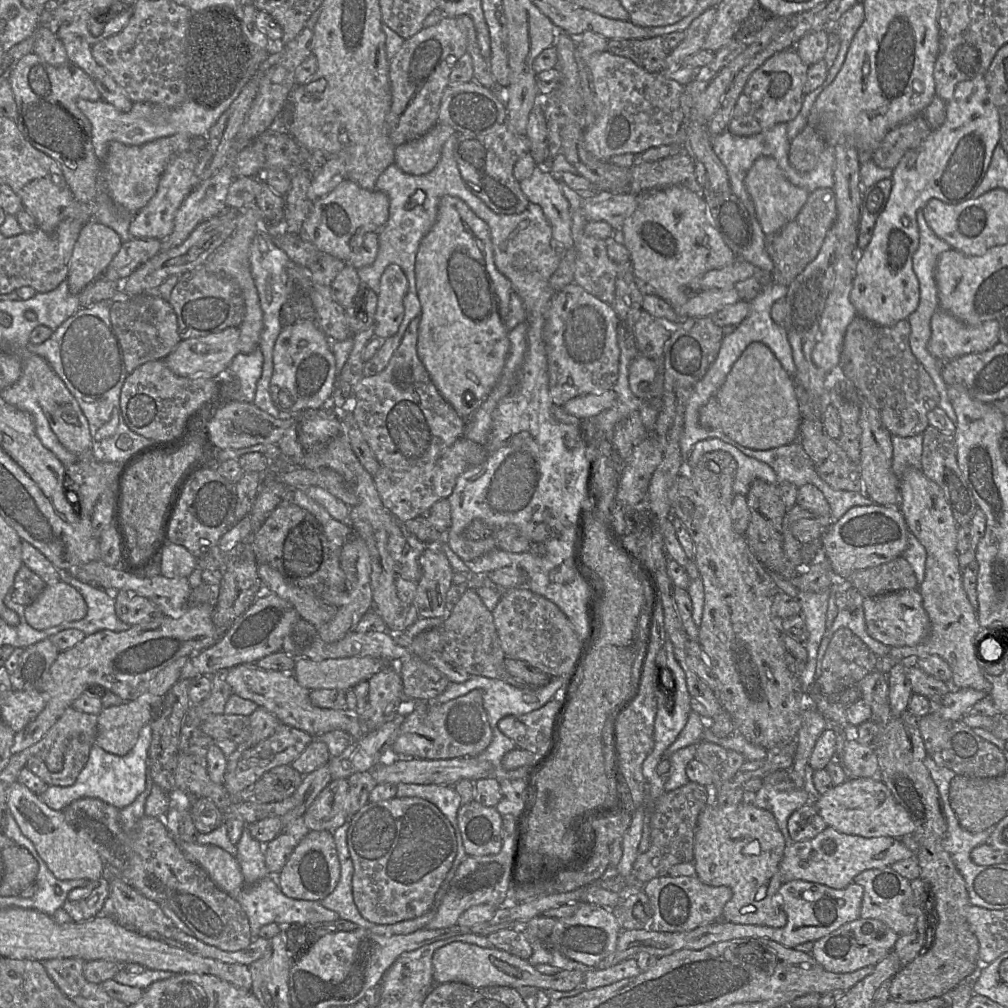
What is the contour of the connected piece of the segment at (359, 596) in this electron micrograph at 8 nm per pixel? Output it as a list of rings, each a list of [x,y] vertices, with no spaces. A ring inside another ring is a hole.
[[[302,488],[293,489],[291,501],[313,514],[322,525],[325,536],[331,545],[341,550],[340,566],[345,574],[348,603],[338,607],[334,617],[329,622],[317,627],[320,638],[326,643],[333,643],[344,638],[347,633],[354,631],[361,617],[372,608],[371,557],[369,549],[366,542],[353,531],[349,522],[339,522],[332,518],[328,511],[307,496]]]

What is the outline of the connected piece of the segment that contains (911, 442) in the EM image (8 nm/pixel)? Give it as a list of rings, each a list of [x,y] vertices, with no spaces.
[[[922,434],[911,437],[891,435],[892,469],[900,480],[908,468],[921,469],[922,441]]]

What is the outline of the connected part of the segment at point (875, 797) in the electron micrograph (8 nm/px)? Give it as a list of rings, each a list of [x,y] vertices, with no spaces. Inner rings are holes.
[[[848,778],[843,784],[820,795],[813,804],[827,826],[844,834],[900,839],[915,832],[910,816],[879,778]]]

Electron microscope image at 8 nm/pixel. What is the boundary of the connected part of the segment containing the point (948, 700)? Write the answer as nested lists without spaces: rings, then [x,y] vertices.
[[[973,688],[952,689],[939,702],[930,702],[930,713],[938,714],[944,720],[960,720],[977,702],[988,696],[985,691]]]

